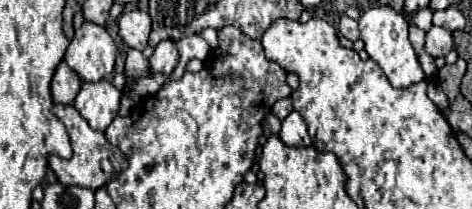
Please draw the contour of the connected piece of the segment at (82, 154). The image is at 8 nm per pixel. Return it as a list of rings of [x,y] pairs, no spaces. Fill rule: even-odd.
[[[54,104],[52,106],[52,112],[62,120],[62,124],[66,126],[68,134],[70,134],[70,142],[72,142],[72,158],[64,160],[60,156],[48,156],[48,164],[50,168],[54,170],[56,178],[60,180],[60,184],[64,186],[80,186],[80,188],[90,188],[90,190],[98,190],[102,188],[110,178],[114,178],[114,174],[120,174],[122,170],[126,170],[126,156],[116,148],[112,146],[104,132],[98,132],[98,130],[92,130],[90,124],[80,116],[80,112],[72,106],[72,104]],[[108,158],[114,166],[114,174],[104,174],[102,168],[100,168],[100,162]]]

